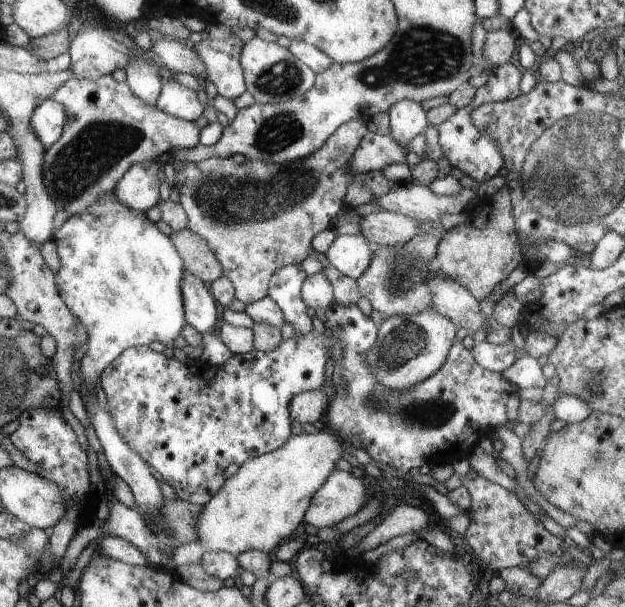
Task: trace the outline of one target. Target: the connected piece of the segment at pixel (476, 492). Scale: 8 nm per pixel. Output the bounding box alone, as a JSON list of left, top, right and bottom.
[452,459,569,572]

